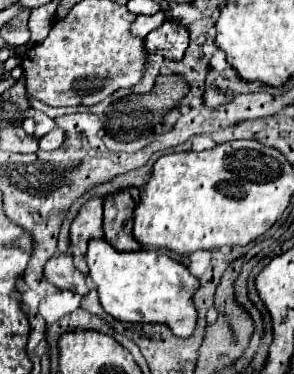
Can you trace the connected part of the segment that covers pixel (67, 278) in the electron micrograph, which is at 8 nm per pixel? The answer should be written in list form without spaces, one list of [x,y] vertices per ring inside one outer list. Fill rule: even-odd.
[[[70,254],[52,256],[44,266],[44,276],[50,284],[54,284],[60,290],[72,290],[82,296],[90,292],[86,284],[86,276],[74,266]]]

